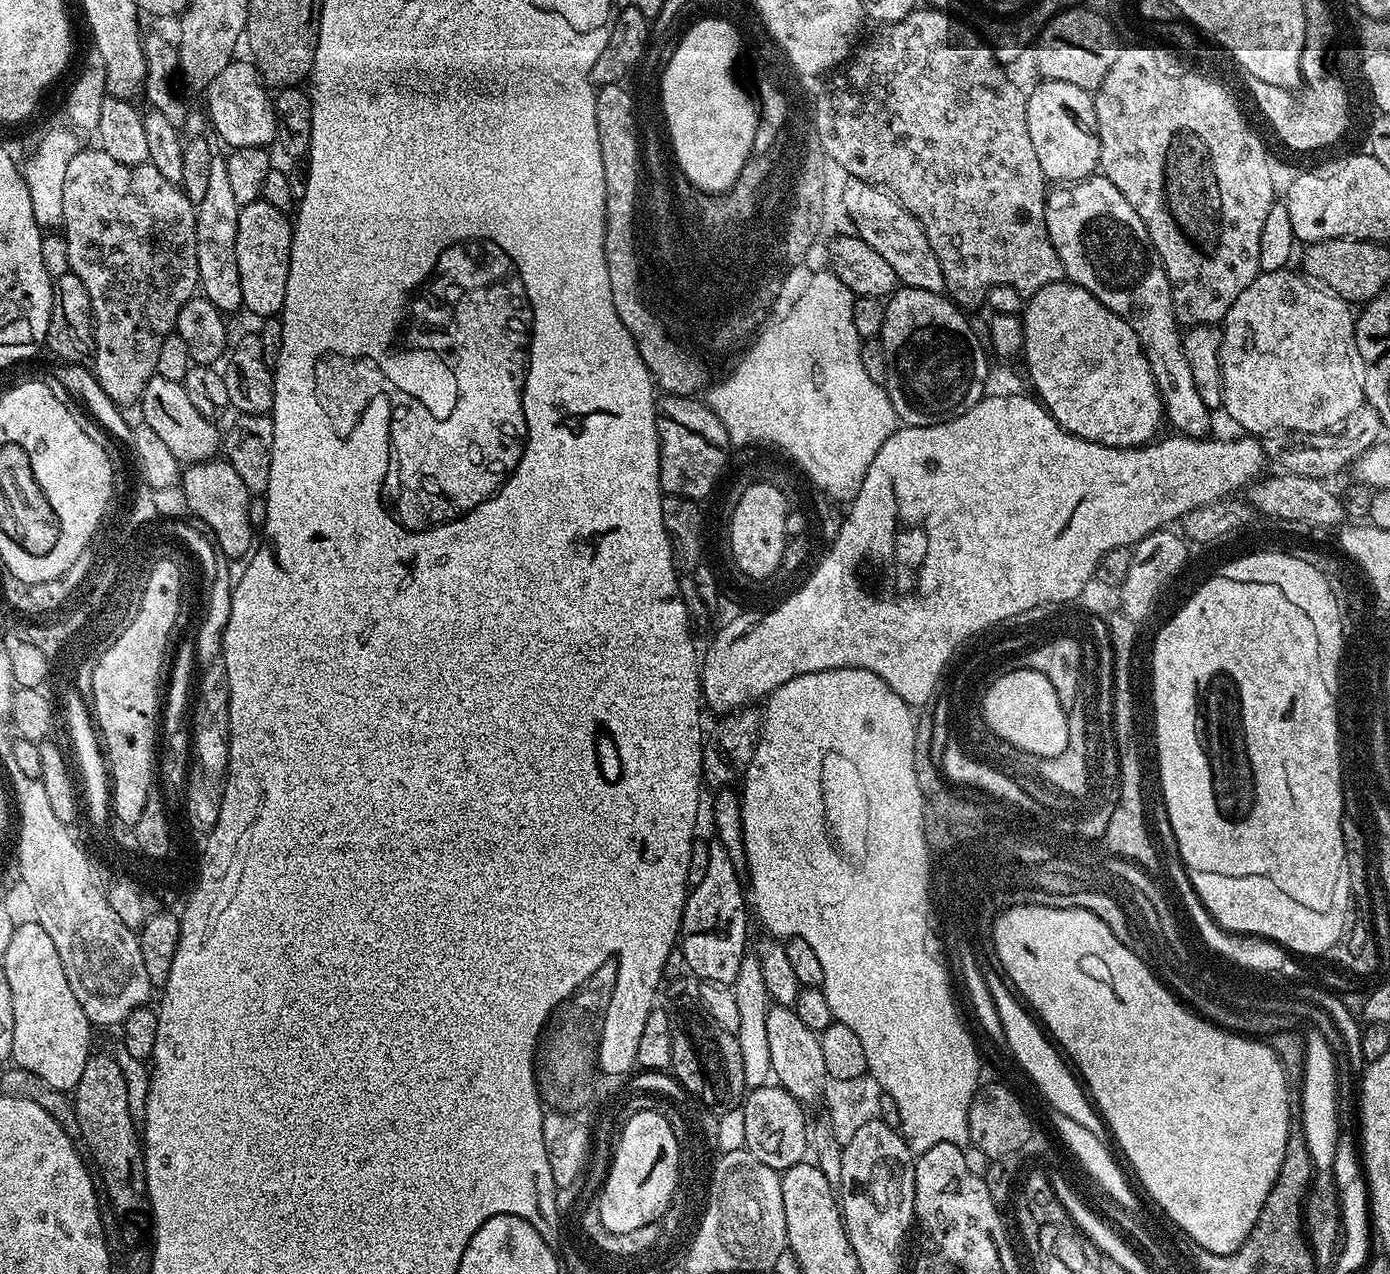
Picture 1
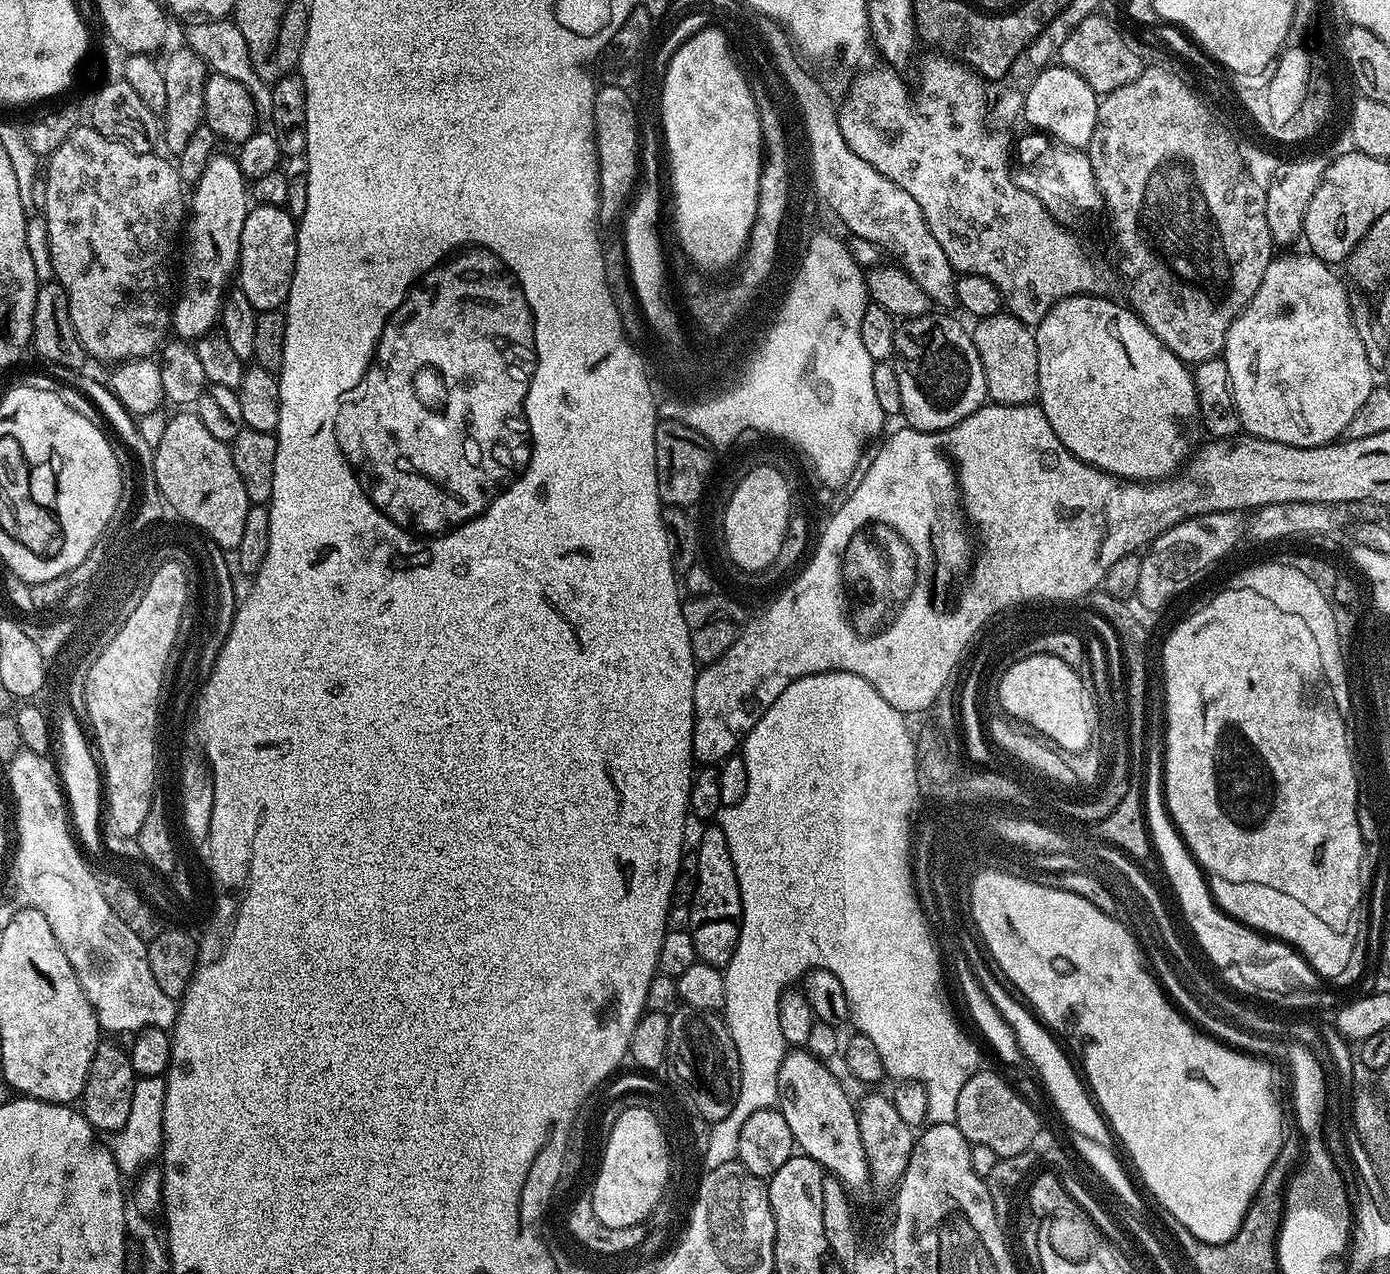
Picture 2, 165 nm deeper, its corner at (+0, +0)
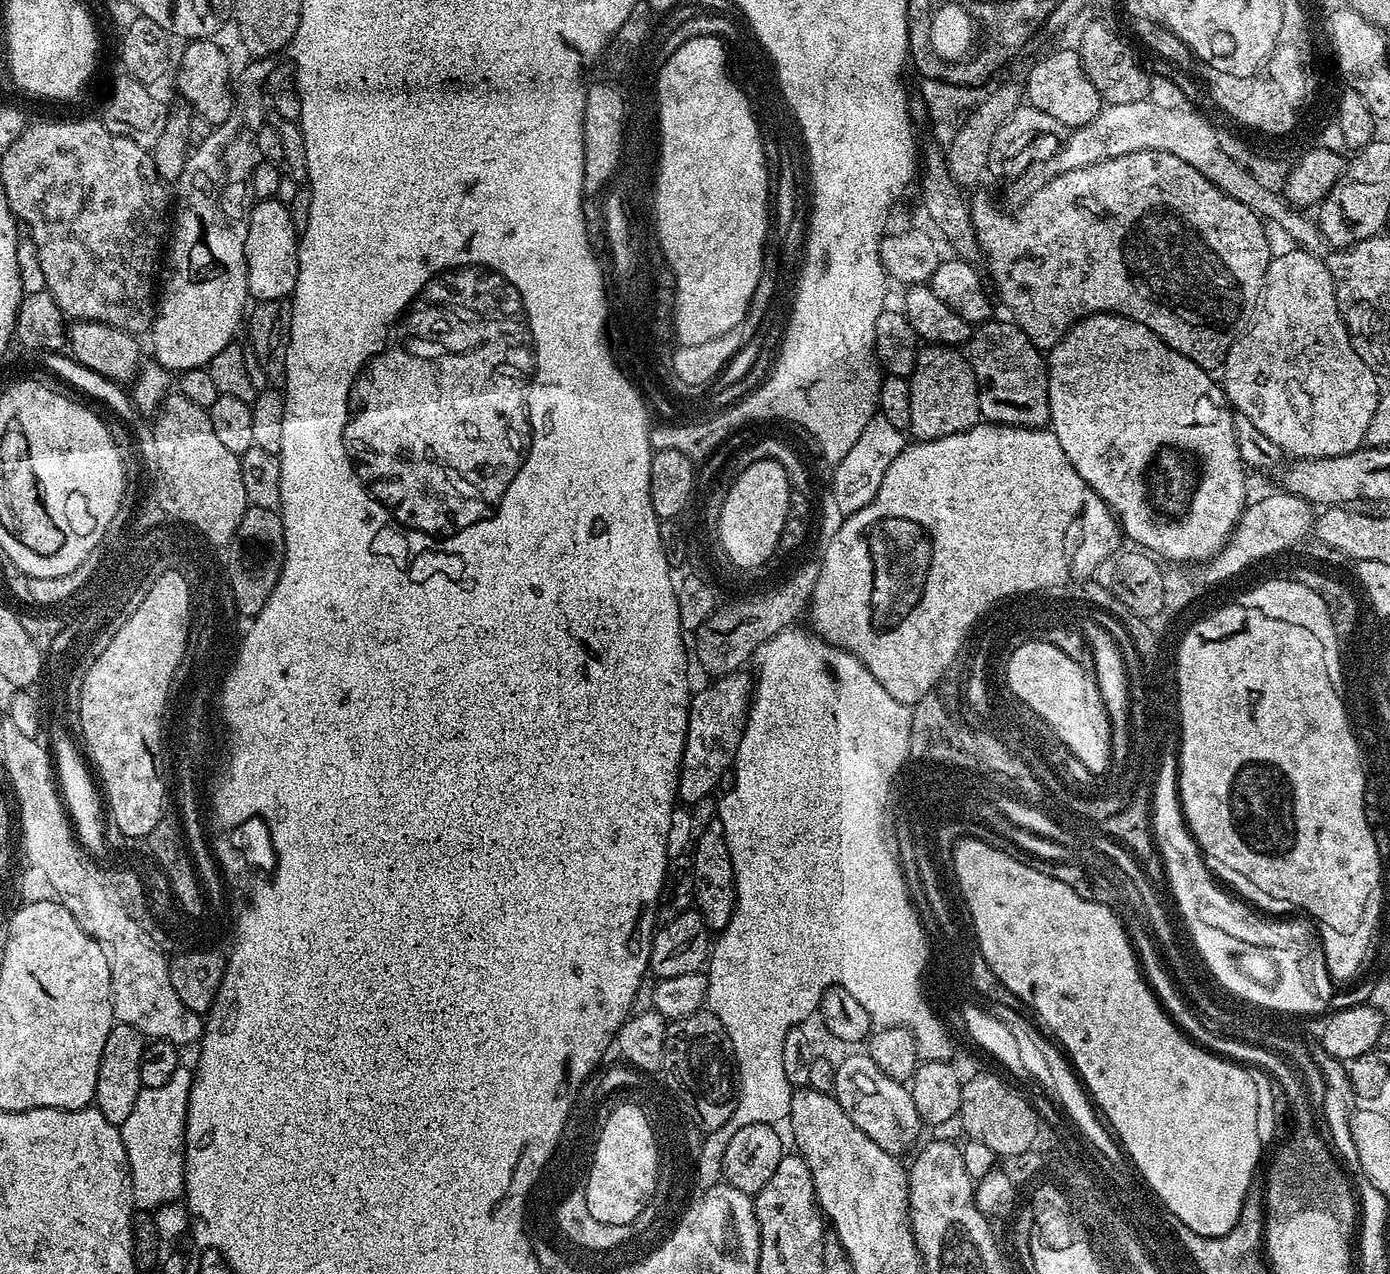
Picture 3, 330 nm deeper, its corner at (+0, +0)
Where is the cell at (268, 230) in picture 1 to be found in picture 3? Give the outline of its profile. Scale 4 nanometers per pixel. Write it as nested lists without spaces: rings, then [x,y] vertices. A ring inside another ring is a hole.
[[[283,199],[256,200],[248,213],[246,230],[248,294],[253,301],[288,300],[298,282],[300,242],[290,210]]]

